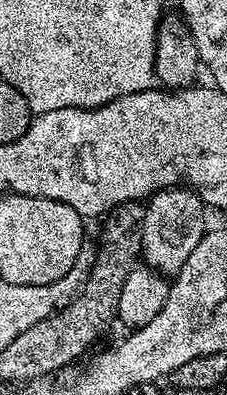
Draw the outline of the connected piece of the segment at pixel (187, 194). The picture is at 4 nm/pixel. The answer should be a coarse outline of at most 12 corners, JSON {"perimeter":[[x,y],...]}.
{"perimeter":[[187,187],[153,192],[140,226],[143,263],[175,278],[206,231]]}

